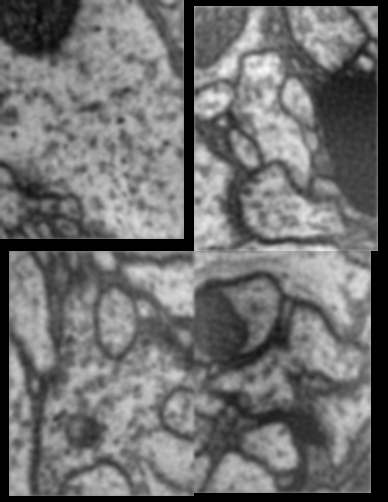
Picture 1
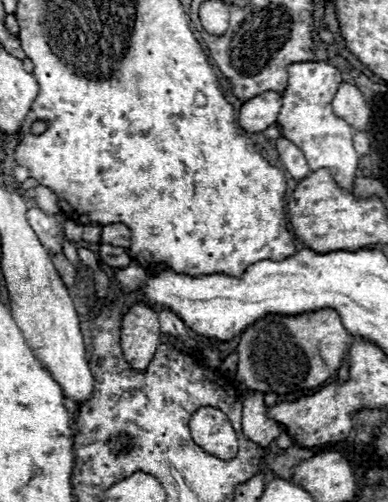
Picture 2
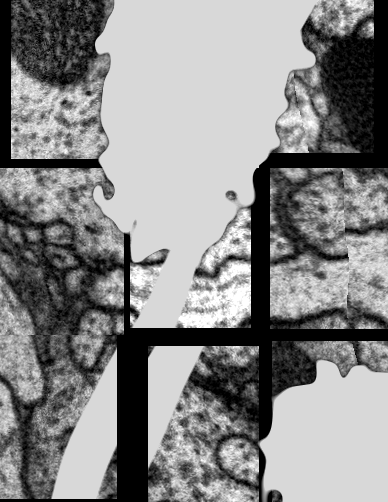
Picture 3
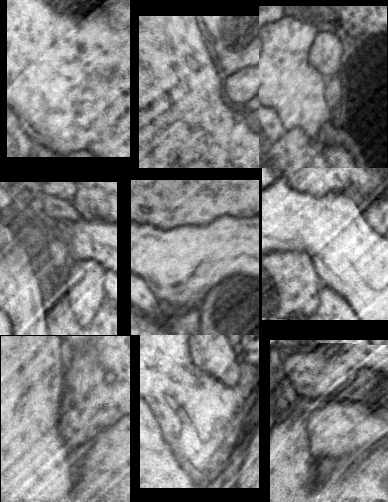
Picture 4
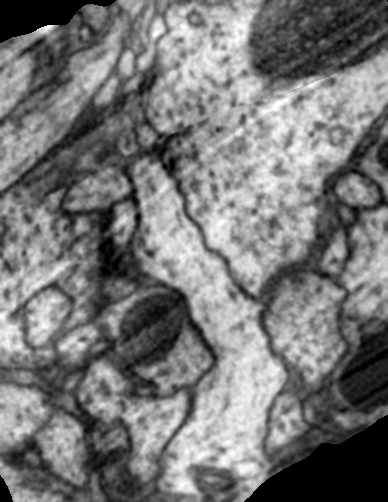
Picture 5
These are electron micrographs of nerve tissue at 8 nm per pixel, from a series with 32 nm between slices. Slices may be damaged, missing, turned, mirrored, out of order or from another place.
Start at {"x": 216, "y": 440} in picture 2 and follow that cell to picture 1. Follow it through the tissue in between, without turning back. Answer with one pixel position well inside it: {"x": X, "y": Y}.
{"x": 185, "y": 413}

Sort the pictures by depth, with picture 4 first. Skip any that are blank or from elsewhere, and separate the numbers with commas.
4, 5, 3, 2, 1

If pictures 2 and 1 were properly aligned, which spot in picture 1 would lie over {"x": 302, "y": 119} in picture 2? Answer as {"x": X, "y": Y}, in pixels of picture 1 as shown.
{"x": 253, "y": 111}

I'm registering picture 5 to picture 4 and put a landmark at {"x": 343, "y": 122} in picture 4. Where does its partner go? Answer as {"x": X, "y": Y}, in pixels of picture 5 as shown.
{"x": 367, "y": 335}

